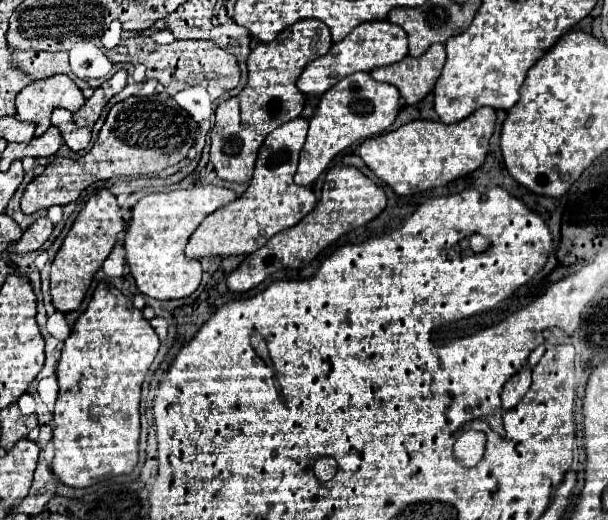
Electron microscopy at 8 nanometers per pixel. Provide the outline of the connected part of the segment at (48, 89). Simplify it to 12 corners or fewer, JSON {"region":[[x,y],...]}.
{"region":[[68,75],[32,81],[16,95],[20,121],[50,127],[56,107],[78,111],[84,95]]}

